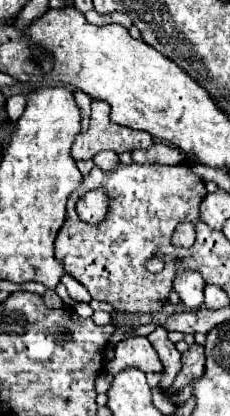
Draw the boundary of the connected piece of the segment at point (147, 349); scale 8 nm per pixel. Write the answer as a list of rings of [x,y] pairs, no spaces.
[[[133,336],[115,346],[115,358],[107,364],[109,374],[123,372],[125,368],[137,368],[141,372],[163,372],[157,352],[145,336]]]

